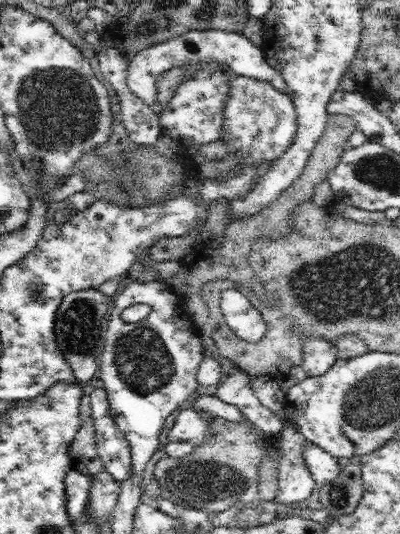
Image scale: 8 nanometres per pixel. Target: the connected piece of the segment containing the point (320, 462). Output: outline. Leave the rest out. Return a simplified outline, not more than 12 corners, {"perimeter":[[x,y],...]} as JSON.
{"perimeter":[[313,443],[302,455],[317,487],[342,469],[338,458]]}

